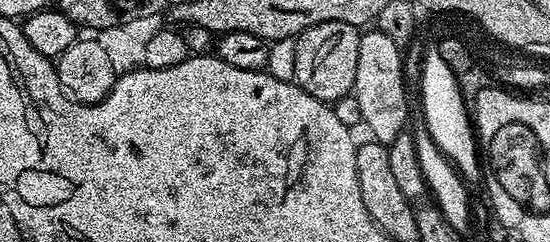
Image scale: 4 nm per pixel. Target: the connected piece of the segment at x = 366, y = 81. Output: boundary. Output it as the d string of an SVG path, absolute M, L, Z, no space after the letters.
M366 30L360 35L360 55L356 57L356 82L353 96L360 102L364 128L378 143L389 145L407 127L406 85L403 49L388 34Z

